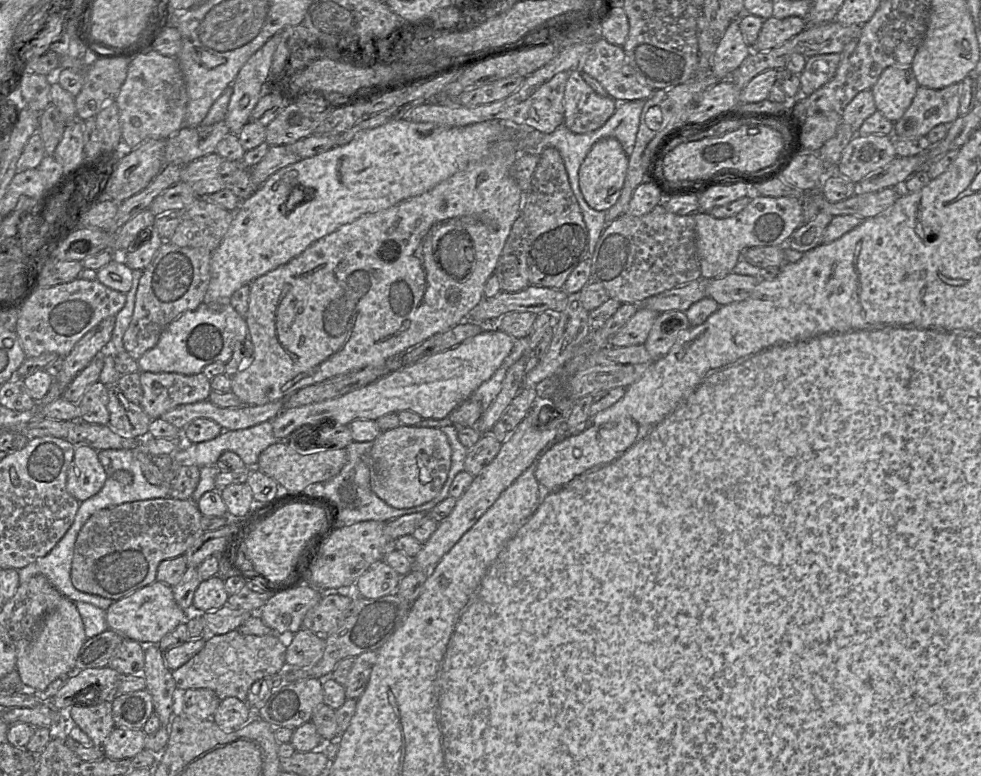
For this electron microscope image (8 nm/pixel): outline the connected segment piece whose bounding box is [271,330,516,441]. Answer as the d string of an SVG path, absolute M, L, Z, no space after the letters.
M498 330L484 331L470 337L457 346L419 360L411 365L389 372L376 381L363 387L350 391L342 396L311 403L304 406L282 410L272 421L273 435L279 441L285 441L286 437L293 431L303 428L301 432L314 434L318 427L328 420L332 424L348 425L355 419L376 420L389 413L398 413L409 410L418 414L422 419L443 419L460 403L468 399L475 390L484 382L489 380L493 374L502 366L510 354L514 339L507 333Z

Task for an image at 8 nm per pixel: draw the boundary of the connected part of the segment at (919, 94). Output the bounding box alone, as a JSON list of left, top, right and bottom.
[894,84,960,138]

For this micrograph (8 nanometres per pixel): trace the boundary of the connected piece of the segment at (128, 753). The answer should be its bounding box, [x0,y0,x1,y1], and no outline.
[102,727,146,759]

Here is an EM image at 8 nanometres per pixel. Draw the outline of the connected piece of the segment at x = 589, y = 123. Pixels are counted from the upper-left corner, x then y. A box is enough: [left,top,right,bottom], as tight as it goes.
[563,69,617,134]

